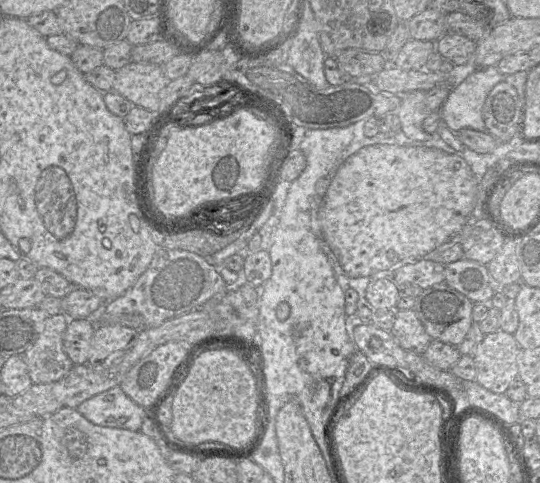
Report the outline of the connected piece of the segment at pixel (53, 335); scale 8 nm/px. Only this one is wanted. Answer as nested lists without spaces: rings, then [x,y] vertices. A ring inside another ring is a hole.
[[[63,314],[47,317],[34,344],[22,355],[34,384],[60,380],[74,366],[63,347],[69,318]]]

